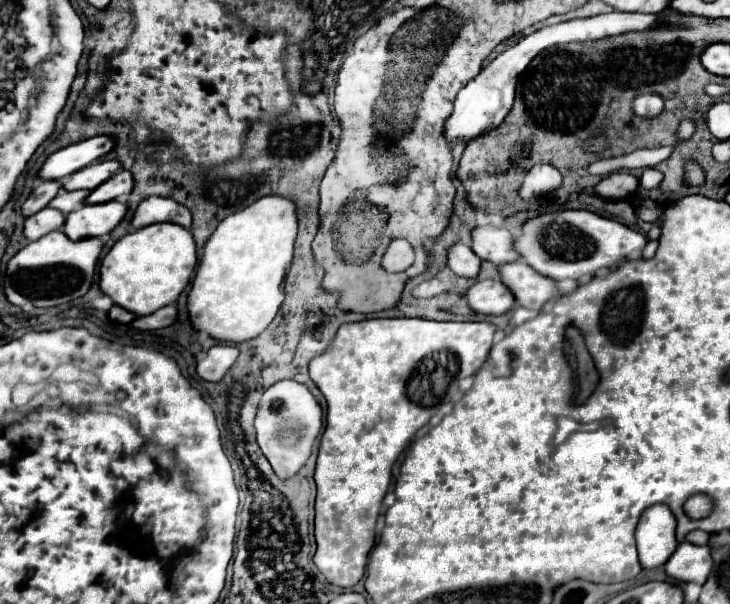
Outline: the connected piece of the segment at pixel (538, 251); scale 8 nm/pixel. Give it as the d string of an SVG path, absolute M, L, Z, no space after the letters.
M564 209L554 213L536 215L522 225L522 233L514 239L514 247L520 257L540 275L554 281L580 279L586 281L598 269L620 265L622 259L640 253L646 245L646 237L614 219L600 217L592 211Z

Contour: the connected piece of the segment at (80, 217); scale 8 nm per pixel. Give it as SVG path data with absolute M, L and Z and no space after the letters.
M108 201L100 205L84 205L66 217L64 233L72 241L108 235L126 215L126 203Z

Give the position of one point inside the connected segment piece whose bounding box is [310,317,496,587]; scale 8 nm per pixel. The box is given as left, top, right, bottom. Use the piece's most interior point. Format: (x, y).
(384, 378)

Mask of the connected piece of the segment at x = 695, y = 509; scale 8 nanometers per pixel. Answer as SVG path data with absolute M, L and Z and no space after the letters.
M703 494L692 495L684 505L686 505L686 509L684 509L686 515L692 520L707 517L713 508L710 498Z

